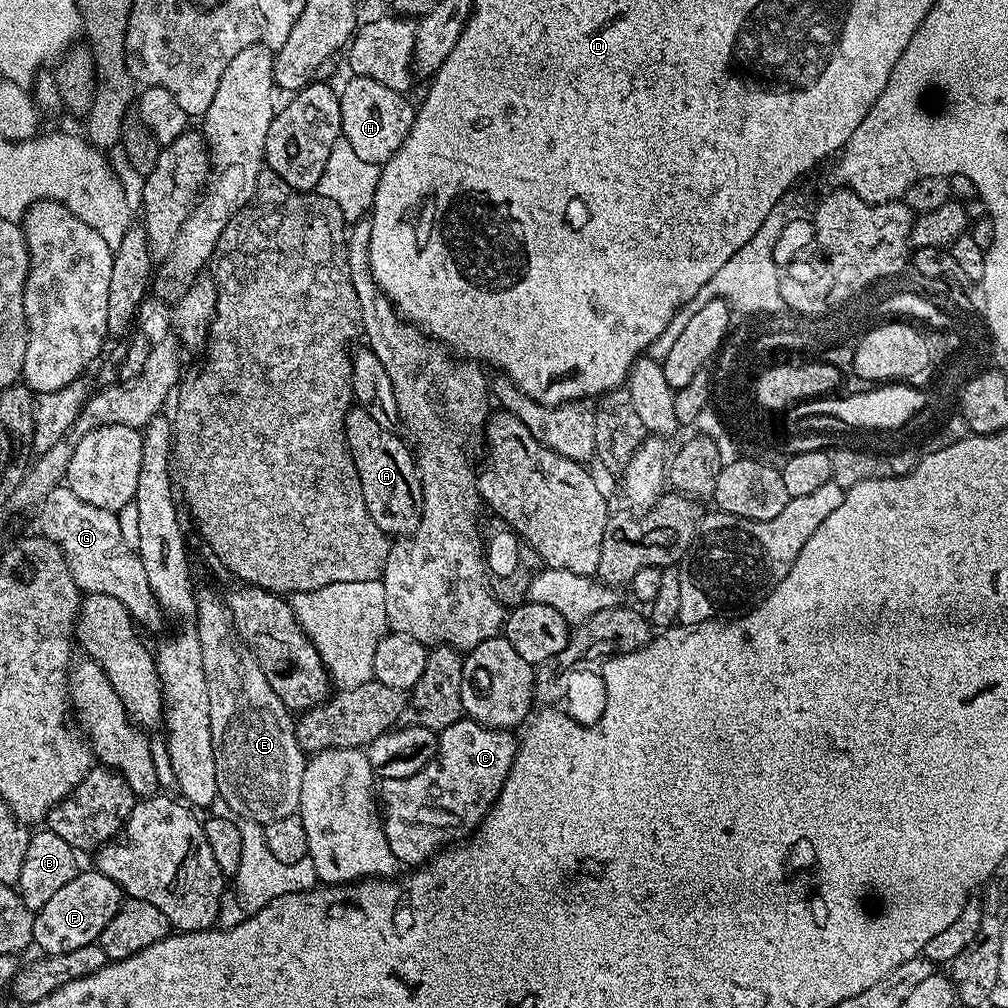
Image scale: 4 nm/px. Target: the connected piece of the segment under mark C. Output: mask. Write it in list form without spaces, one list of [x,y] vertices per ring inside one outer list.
[[[467,718],[439,729],[438,735],[440,749],[418,774],[385,780],[378,788],[386,842],[401,865],[419,866],[453,842],[471,837],[500,797],[518,751],[511,731],[487,728]]]

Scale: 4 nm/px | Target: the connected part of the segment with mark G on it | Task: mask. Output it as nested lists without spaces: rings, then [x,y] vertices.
[[[66,486],[53,489],[39,505],[39,510],[39,531],[59,546],[81,593],[110,594],[110,598],[118,598],[118,602],[126,606],[137,625],[159,626],[162,619],[160,604],[150,590],[150,582],[146,582],[146,570],[142,570],[139,555],[122,538],[117,513],[82,502],[82,498]]]

